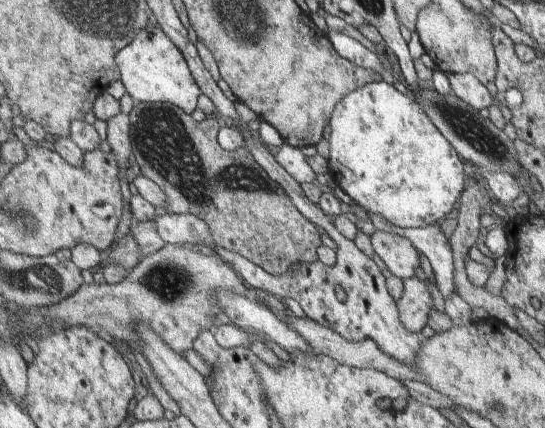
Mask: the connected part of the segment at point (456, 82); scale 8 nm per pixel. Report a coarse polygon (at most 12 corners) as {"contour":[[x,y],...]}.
{"contour":[[471,73],[445,74],[452,93],[479,111],[491,95]]}

